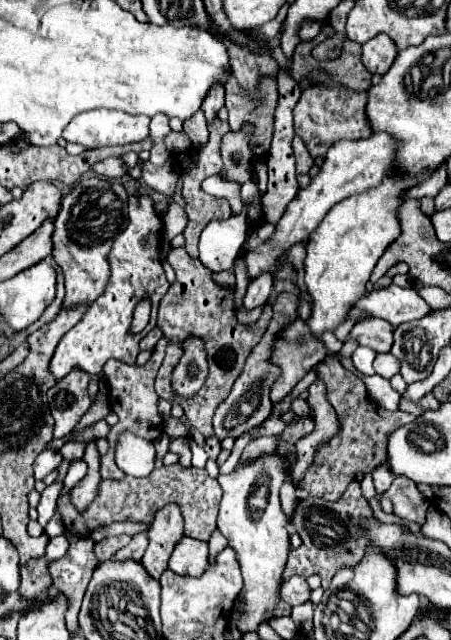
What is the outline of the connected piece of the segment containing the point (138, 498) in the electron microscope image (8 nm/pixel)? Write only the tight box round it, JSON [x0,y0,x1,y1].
[57,463,223,541]

